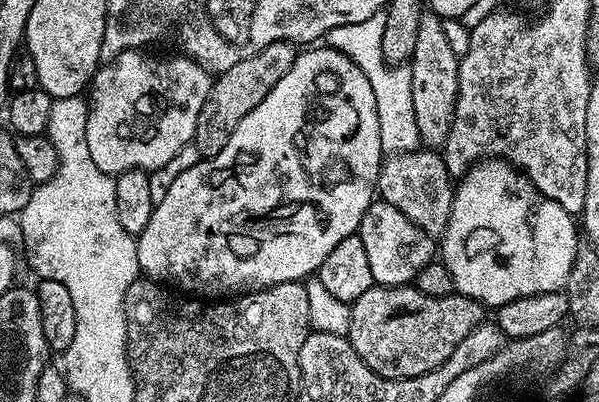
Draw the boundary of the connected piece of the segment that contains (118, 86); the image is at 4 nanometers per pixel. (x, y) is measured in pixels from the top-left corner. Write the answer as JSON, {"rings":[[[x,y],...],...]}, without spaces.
{"rings":[[[130,48],[117,58],[106,61],[95,73],[89,85],[89,107],[87,109],[87,125],[85,126],[85,142],[89,142],[89,155],[97,162],[97,170],[108,172],[111,176],[134,168],[142,168],[150,174],[156,168],[165,166],[169,158],[173,158],[181,150],[181,146],[192,143],[197,130],[197,114],[201,114],[201,106],[205,106],[205,98],[209,98],[209,90],[213,76],[190,56],[150,56],[147,50]]]}

